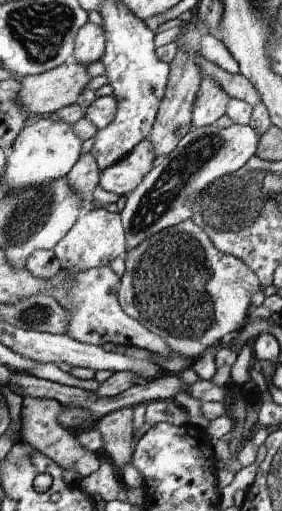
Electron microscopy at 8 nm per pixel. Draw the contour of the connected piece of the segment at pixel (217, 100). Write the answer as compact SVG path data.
M202 78L202 88L195 100L191 126L197 128L214 125L225 114L229 95L210 78Z

